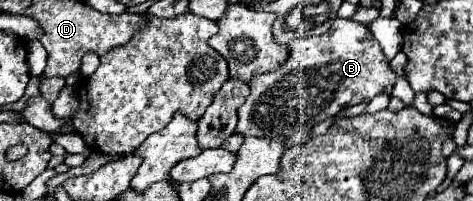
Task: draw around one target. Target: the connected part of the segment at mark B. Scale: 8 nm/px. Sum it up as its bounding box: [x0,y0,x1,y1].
[235,17,395,137]

